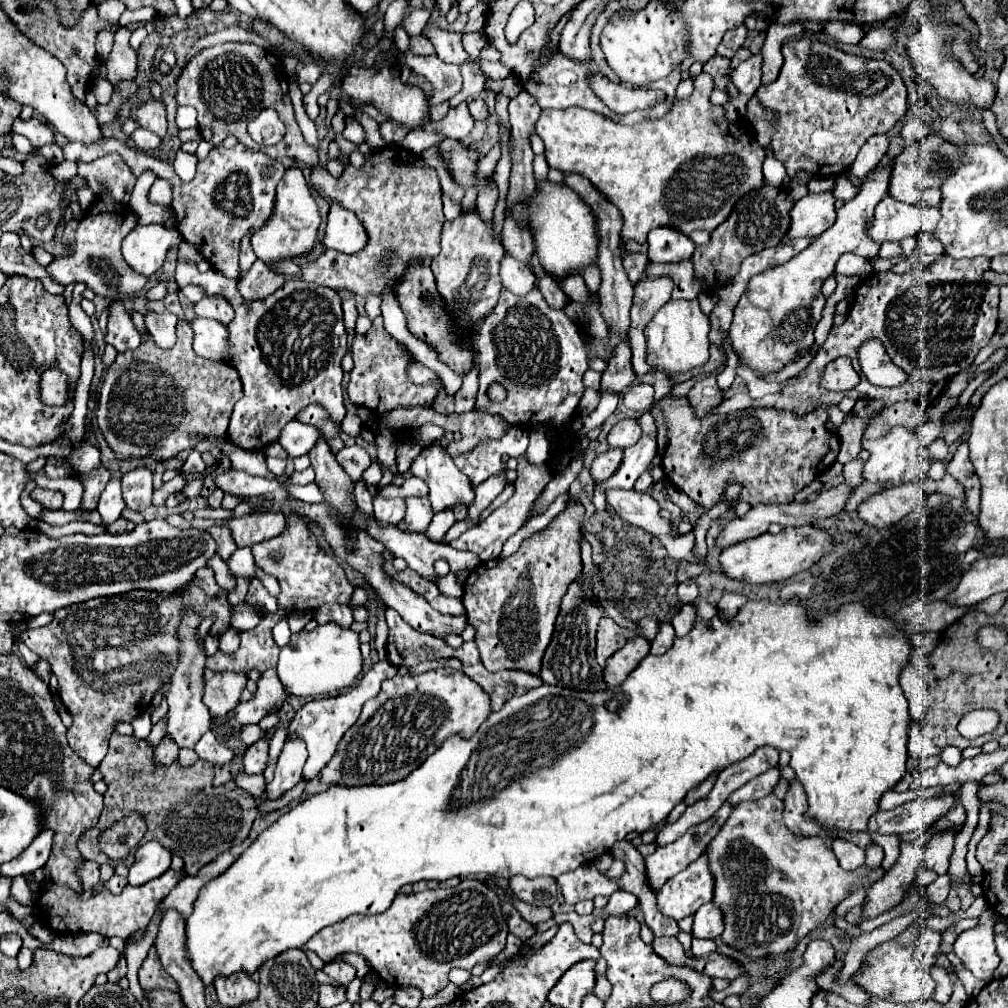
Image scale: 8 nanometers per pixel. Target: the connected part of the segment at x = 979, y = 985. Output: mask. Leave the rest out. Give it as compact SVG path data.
M953 944L950 954L948 954L948 959L950 963L955 967L956 972L960 980L962 981L965 991L970 998L976 998L982 988L984 988L985 983L977 979L970 971L966 970L960 959L954 954Z

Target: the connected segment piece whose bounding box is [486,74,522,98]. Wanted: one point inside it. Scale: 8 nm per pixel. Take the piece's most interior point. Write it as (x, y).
(510, 87)

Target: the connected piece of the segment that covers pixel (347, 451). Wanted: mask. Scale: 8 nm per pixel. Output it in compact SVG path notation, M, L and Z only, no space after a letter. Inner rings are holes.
M344 446L342 450L340 450L340 454L336 454L336 458L340 460L340 464L342 464L342 468L348 472L348 476L356 482L356 480L360 480L360 476L362 476L362 472L370 466L370 456L368 456L368 452L364 450L364 448L360 448L360 446Z

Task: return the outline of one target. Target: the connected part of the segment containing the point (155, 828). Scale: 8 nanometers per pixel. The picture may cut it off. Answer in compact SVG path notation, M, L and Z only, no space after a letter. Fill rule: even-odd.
M116 732L110 736L108 756L98 768L108 784L104 794L104 810L98 826L82 836L80 852L84 852L86 860L94 860L98 864L108 862L108 856L100 848L100 834L118 820L130 814L140 814L148 826L144 842L160 842L166 850L184 860L188 876L196 876L204 864L212 862L218 854L226 852L234 844L240 844L248 836L258 814L256 800L252 794L238 788L234 780L214 786L212 764L198 760L190 768L180 768L178 762L174 762L170 768L164 768L154 764L152 752L154 750L146 744L146 740L136 736L120 736Z

